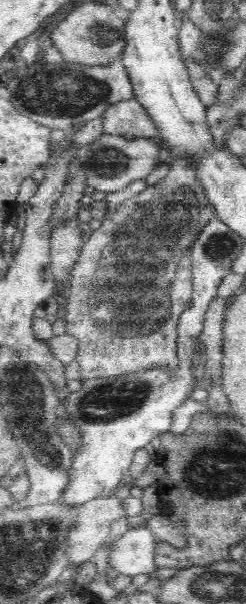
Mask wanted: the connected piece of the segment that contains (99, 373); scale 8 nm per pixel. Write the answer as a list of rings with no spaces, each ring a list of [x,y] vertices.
[[[178,157],[168,162],[170,169],[168,175],[153,186],[146,186],[138,195],[123,201],[118,208],[113,210],[101,220],[98,229],[87,234],[80,256],[70,273],[70,297],[66,303],[65,334],[72,335],[78,339],[78,351],[75,360],[78,362],[80,371],[80,381],[90,380],[96,377],[120,377],[120,375],[132,375],[132,373],[142,373],[154,367],[165,367],[169,373],[174,373],[178,369],[177,354],[177,327],[180,315],[187,309],[193,295],[193,274],[191,271],[191,251],[192,245],[196,243],[200,232],[210,220],[217,217],[215,209],[208,201],[204,193],[203,185],[199,182],[199,177],[195,174],[195,161],[191,157]]]

